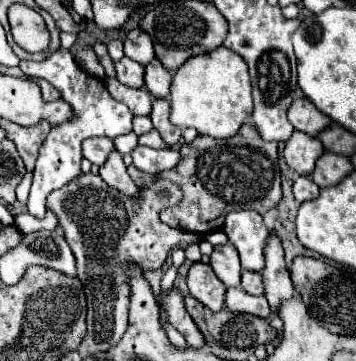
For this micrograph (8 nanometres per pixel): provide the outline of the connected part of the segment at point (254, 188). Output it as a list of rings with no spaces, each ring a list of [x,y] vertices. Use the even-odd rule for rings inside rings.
[[[241,126],[229,140],[213,140],[197,136],[191,144],[181,146],[181,162],[167,172],[148,174],[135,166],[127,168],[137,186],[151,186],[155,180],[165,178],[183,190],[183,200],[177,206],[161,210],[161,220],[173,228],[205,236],[219,230],[225,216],[237,208],[253,208],[265,214],[281,200],[281,180],[277,166],[277,144],[265,142],[253,132],[253,126]]]

